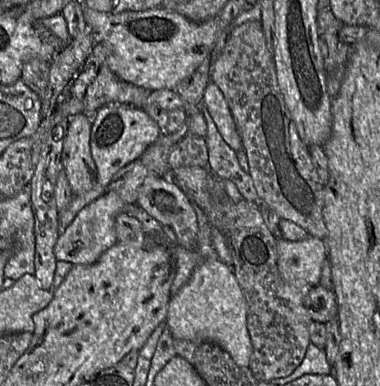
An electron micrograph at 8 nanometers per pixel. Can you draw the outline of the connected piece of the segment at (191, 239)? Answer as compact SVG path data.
M149 175L139 189L136 202L162 226L170 227L176 243L187 250L197 247L197 215L189 198L177 184Z

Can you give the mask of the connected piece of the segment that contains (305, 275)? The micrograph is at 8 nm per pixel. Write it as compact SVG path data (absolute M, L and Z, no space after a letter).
M310 235L301 241L279 238L277 257L278 270L285 281L297 287L312 288L319 285L327 260L326 241Z

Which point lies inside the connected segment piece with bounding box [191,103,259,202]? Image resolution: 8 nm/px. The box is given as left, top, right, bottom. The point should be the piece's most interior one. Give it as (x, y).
(222, 160)

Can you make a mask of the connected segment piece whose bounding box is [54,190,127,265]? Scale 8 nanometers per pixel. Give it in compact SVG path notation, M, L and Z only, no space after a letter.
M107 190L101 197L84 207L73 222L64 229L54 247L57 261L72 265L92 265L108 249L118 242L115 224L119 214L124 212L127 204L113 191Z

